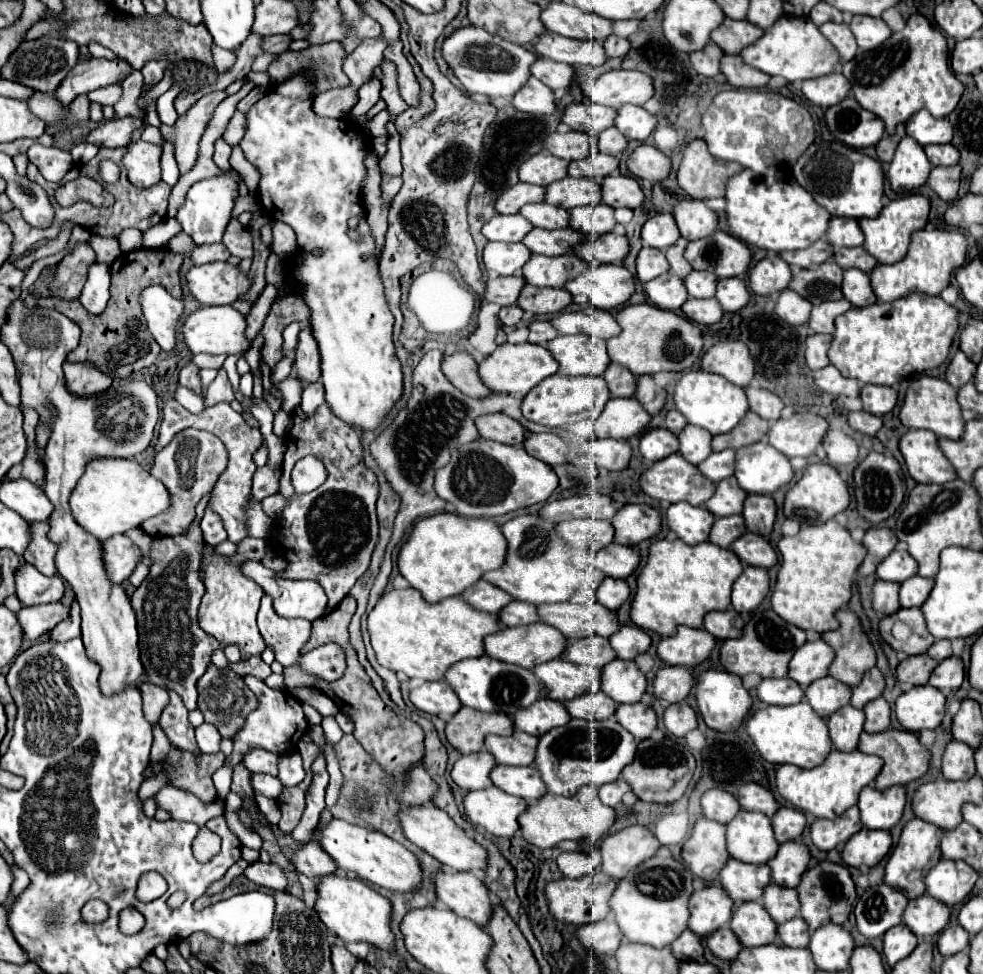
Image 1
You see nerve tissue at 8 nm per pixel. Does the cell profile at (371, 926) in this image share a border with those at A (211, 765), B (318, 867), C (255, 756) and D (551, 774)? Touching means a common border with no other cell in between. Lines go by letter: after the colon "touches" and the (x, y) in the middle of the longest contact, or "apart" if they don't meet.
A: apart
B: touches (326, 874)
C: apart
D: apart

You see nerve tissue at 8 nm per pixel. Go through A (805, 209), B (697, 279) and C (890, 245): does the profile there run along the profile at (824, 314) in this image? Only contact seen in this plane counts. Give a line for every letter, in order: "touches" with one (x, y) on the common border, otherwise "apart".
A: apart
B: apart
C: apart

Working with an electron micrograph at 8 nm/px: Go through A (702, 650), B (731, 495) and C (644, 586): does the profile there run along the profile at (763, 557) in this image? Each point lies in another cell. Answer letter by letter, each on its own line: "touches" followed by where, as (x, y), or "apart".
A: apart
B: apart
C: touches (737, 556)

